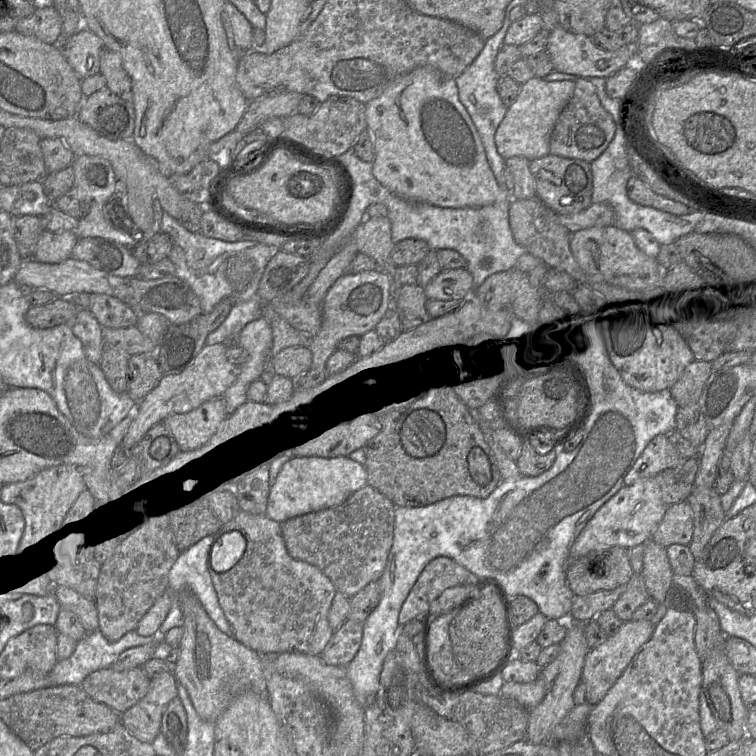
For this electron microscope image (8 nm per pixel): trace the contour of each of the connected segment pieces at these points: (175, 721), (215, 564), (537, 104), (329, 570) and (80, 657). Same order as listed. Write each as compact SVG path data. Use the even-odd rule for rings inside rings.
M179 696L169 702L163 713L161 733L178 754L183 752L187 743L188 724L187 714Z
M218 531L216 534L218 538L214 542L211 553L210 553L210 568L216 572L226 572L233 568L242 558L245 550L247 541L244 535L238 531L229 531L219 535L221 531Z
M534 76L527 82L520 85L520 91L516 100L507 107L505 117L499 124L495 133L495 143L500 156L506 160L511 157L524 157L529 161L542 158L550 154L550 138L554 129L555 123L561 111L568 104L573 96L575 89L575 81L559 80L547 81L543 78Z
M366 484L339 506L293 517L280 524L291 557L320 569L332 581L337 591L351 599L368 584L378 581L384 572L393 545L395 505L379 491Z
M100 630L88 632L88 634L79 640L72 655L64 660L59 660L53 670L48 674L49 687L63 685L82 685L83 681L93 672L111 667L119 656L126 650L143 646L147 644L158 644L164 641L164 636L141 636L135 631L126 633L116 642L108 641Z

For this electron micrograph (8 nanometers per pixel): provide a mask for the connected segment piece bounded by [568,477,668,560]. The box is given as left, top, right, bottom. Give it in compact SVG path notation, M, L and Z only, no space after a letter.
M656 477L640 479L632 485L624 486L601 506L587 522L570 547L568 560L614 546L628 549L644 544L651 539L667 508L667 505L663 502L660 485Z

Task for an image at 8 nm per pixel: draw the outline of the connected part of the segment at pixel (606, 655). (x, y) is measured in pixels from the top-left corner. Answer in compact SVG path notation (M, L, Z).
M649 620L625 621L615 634L608 636L604 643L590 649L582 670L582 682L586 687L586 703L595 705L604 698L629 665L636 652L651 638L655 626Z

